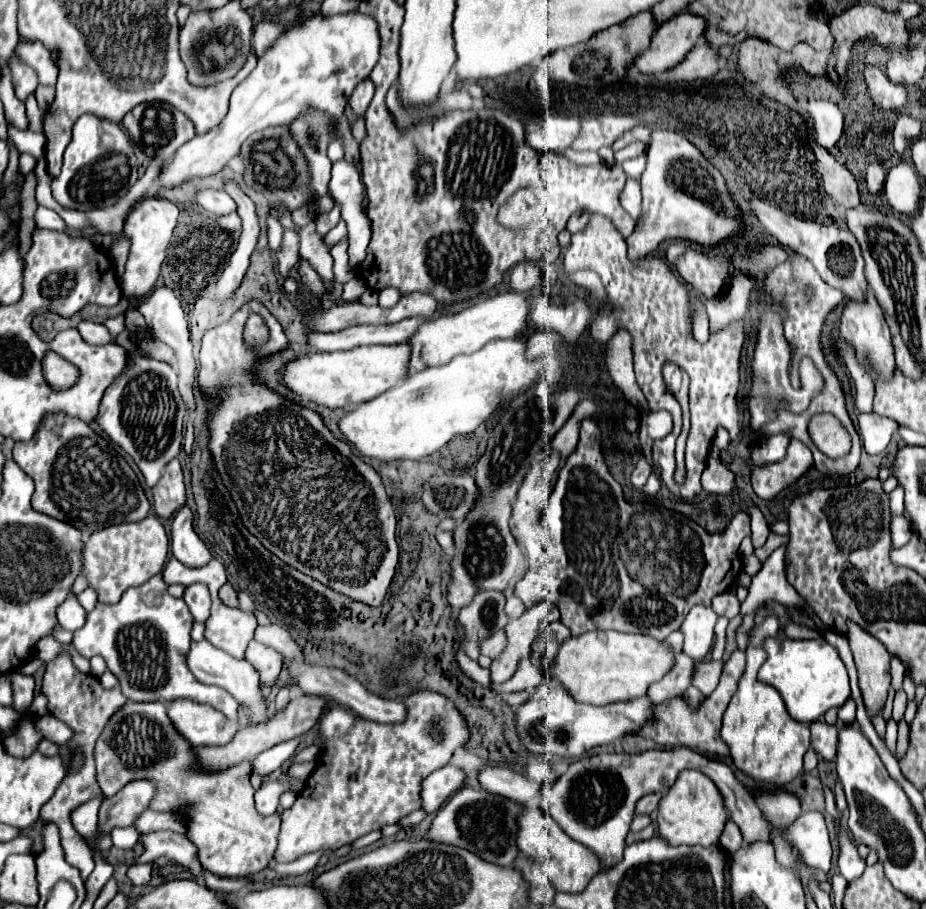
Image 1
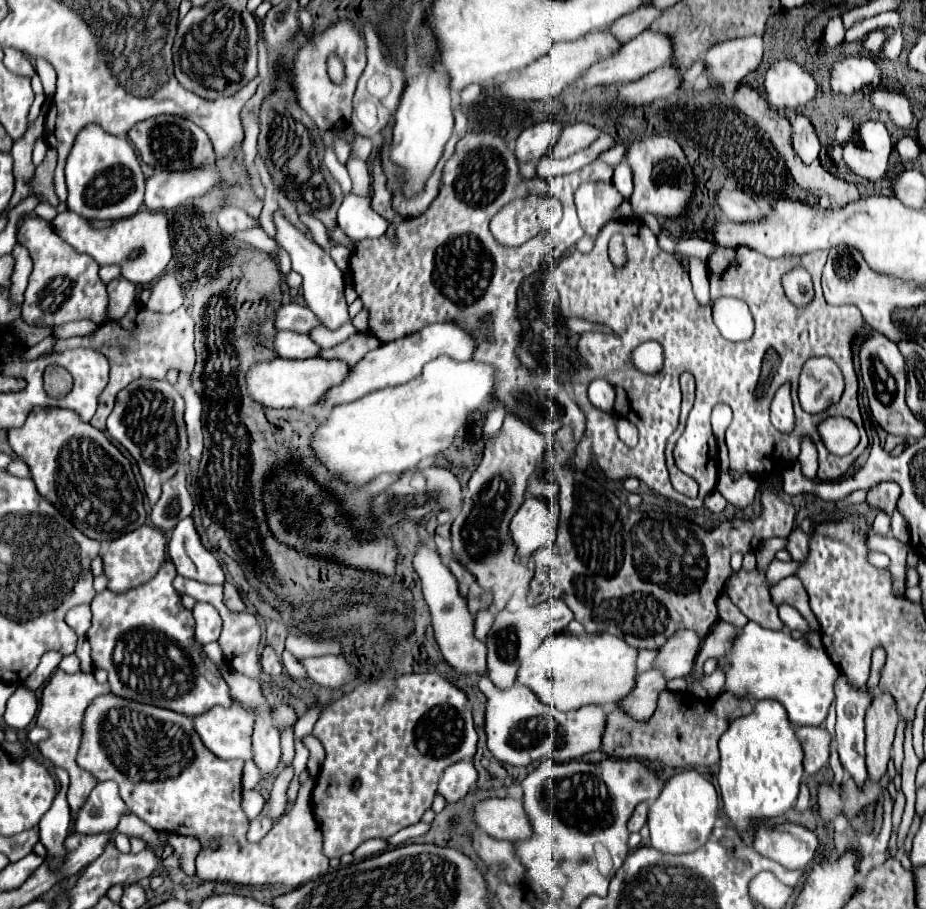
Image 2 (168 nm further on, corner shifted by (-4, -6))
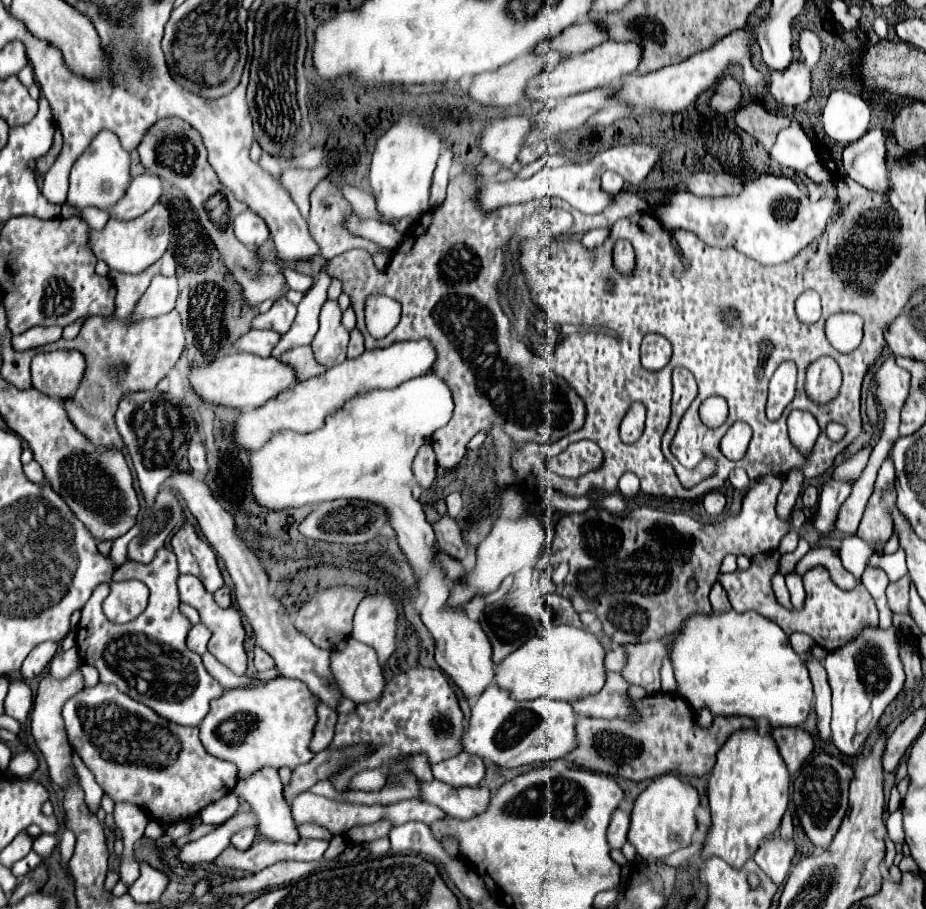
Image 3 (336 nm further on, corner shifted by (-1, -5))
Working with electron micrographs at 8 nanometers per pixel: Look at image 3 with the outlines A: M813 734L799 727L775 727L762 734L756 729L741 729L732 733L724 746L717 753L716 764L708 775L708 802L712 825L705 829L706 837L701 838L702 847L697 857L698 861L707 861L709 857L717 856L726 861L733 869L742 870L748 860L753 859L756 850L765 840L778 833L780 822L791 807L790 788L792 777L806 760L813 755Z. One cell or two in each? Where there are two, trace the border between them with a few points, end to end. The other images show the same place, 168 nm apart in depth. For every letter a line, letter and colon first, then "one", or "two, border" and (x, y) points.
A: two, border (770, 729), (769, 735), (774, 747), (785, 767), (792, 775)

